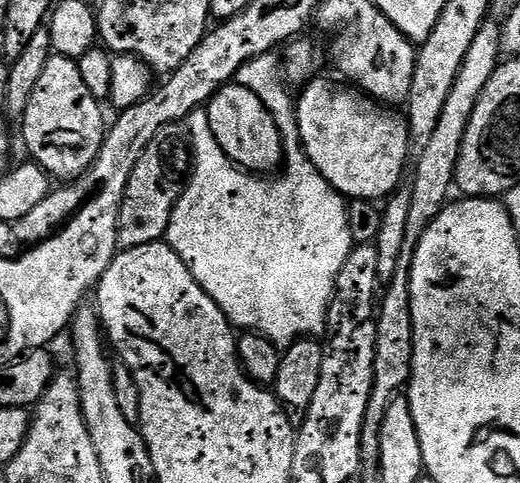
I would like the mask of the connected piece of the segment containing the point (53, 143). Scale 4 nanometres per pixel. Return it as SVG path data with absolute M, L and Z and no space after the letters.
M53 53L52 58L46 60L46 68L22 119L24 142L32 153L29 154L31 161L56 180L75 180L86 173L98 156L106 133L100 106L101 99L90 96L90 88L82 81L79 61Z

